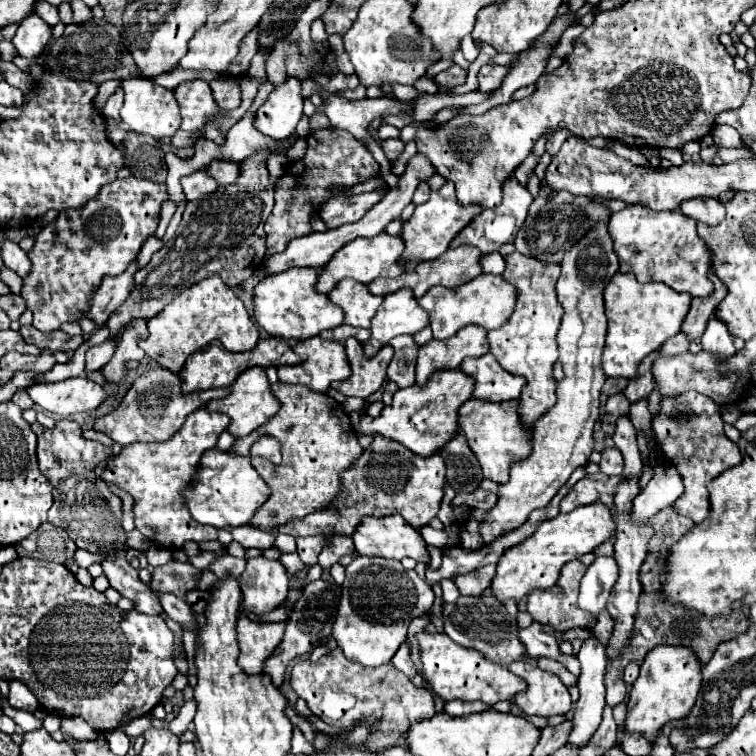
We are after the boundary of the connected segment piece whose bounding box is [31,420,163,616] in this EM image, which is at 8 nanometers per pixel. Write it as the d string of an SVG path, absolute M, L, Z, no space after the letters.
M59 420L59 426L53 430L47 430L41 424L33 424L33 432L37 434L37 460L39 470L49 478L49 484L53 486L53 506L49 508L49 522L63 528L69 538L77 544L77 548L83 548L93 554L103 556L103 574L107 576L109 584L125 598L135 602L135 610L149 616L159 616L161 604L157 602L157 596L149 590L147 584L139 580L137 570L127 560L127 546L115 542L113 538L127 538L125 530L121 526L121 498L111 494L109 486L97 478L95 468L99 462L111 456L111 448L103 446L95 440L85 440L83 436L65 436L65 434L81 434L81 428L77 422L71 420Z

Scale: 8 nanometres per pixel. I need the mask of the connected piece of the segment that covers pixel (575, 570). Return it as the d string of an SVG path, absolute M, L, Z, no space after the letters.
M573 560L573 562L567 562L563 568L561 568L561 576L557 580L557 586L553 586L551 590L545 590L545 592L533 592L529 596L529 602L527 602L527 610L529 614L535 618L535 622L539 624L545 624L545 626L553 626L553 632L563 636L569 628L591 628L597 620L593 620L591 616L587 616L579 606L577 606L577 586L585 574L585 566L579 562L579 560Z

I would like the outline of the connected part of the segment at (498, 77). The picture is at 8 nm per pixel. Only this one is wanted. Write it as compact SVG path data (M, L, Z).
M485 64L481 70L479 70L479 90L487 92L487 90L495 90L501 86L501 82L505 80L509 72L509 66L499 66L499 64Z

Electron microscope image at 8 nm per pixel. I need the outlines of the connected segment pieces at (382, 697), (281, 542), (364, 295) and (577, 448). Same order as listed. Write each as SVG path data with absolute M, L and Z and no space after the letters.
M339 648L325 654L317 662L311 662L309 658L299 660L291 670L291 688L307 702L317 718L335 726L337 730L347 730L357 722L369 724L377 720L379 724L365 742L371 750L397 744L401 734L405 734L413 722L431 718L435 714L431 692L427 688L415 688L403 672L393 668L393 664L367 668L359 662L349 662Z
M277 534L274 544L281 553L293 553L297 551L296 539L287 534Z
M349 278L341 280L327 296L333 304L343 308L345 324L355 328L369 328L371 318L383 302L383 298L371 294L365 284L353 282Z
M607 224L589 230L563 258L561 276L557 280L557 296L565 310L557 332L559 360L563 362L565 380L557 386L557 404L533 426L531 454L511 466L511 478L499 486L499 502L491 508L489 518L481 522L481 536L493 542L497 536L519 528L535 508L551 502L557 490L567 482L577 466L583 466L593 452L593 426L599 418L599 394L605 382L601 370L601 352L607 334L607 318L603 308L603 288L619 268Z

